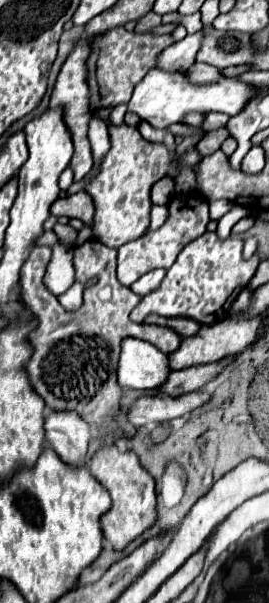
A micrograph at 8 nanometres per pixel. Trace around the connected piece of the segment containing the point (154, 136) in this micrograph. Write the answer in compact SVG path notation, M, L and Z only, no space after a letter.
M141 121L139 123L139 131L141 131L141 135L147 139L147 141L151 141L151 143L163 143L171 153L175 151L175 135L171 135L167 129L155 129L151 123L147 123L147 121Z

